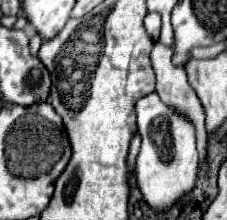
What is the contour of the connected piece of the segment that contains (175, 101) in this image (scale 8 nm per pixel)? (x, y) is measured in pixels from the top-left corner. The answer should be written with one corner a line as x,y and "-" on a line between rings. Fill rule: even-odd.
158,42
152,48
152,66
156,72
156,92
166,106
170,106
176,114
188,118
198,134
198,150
200,150
200,166
206,164
208,156
208,134
204,128
204,110
196,92
188,84
186,70
180,66
172,66
173,49
160,46

